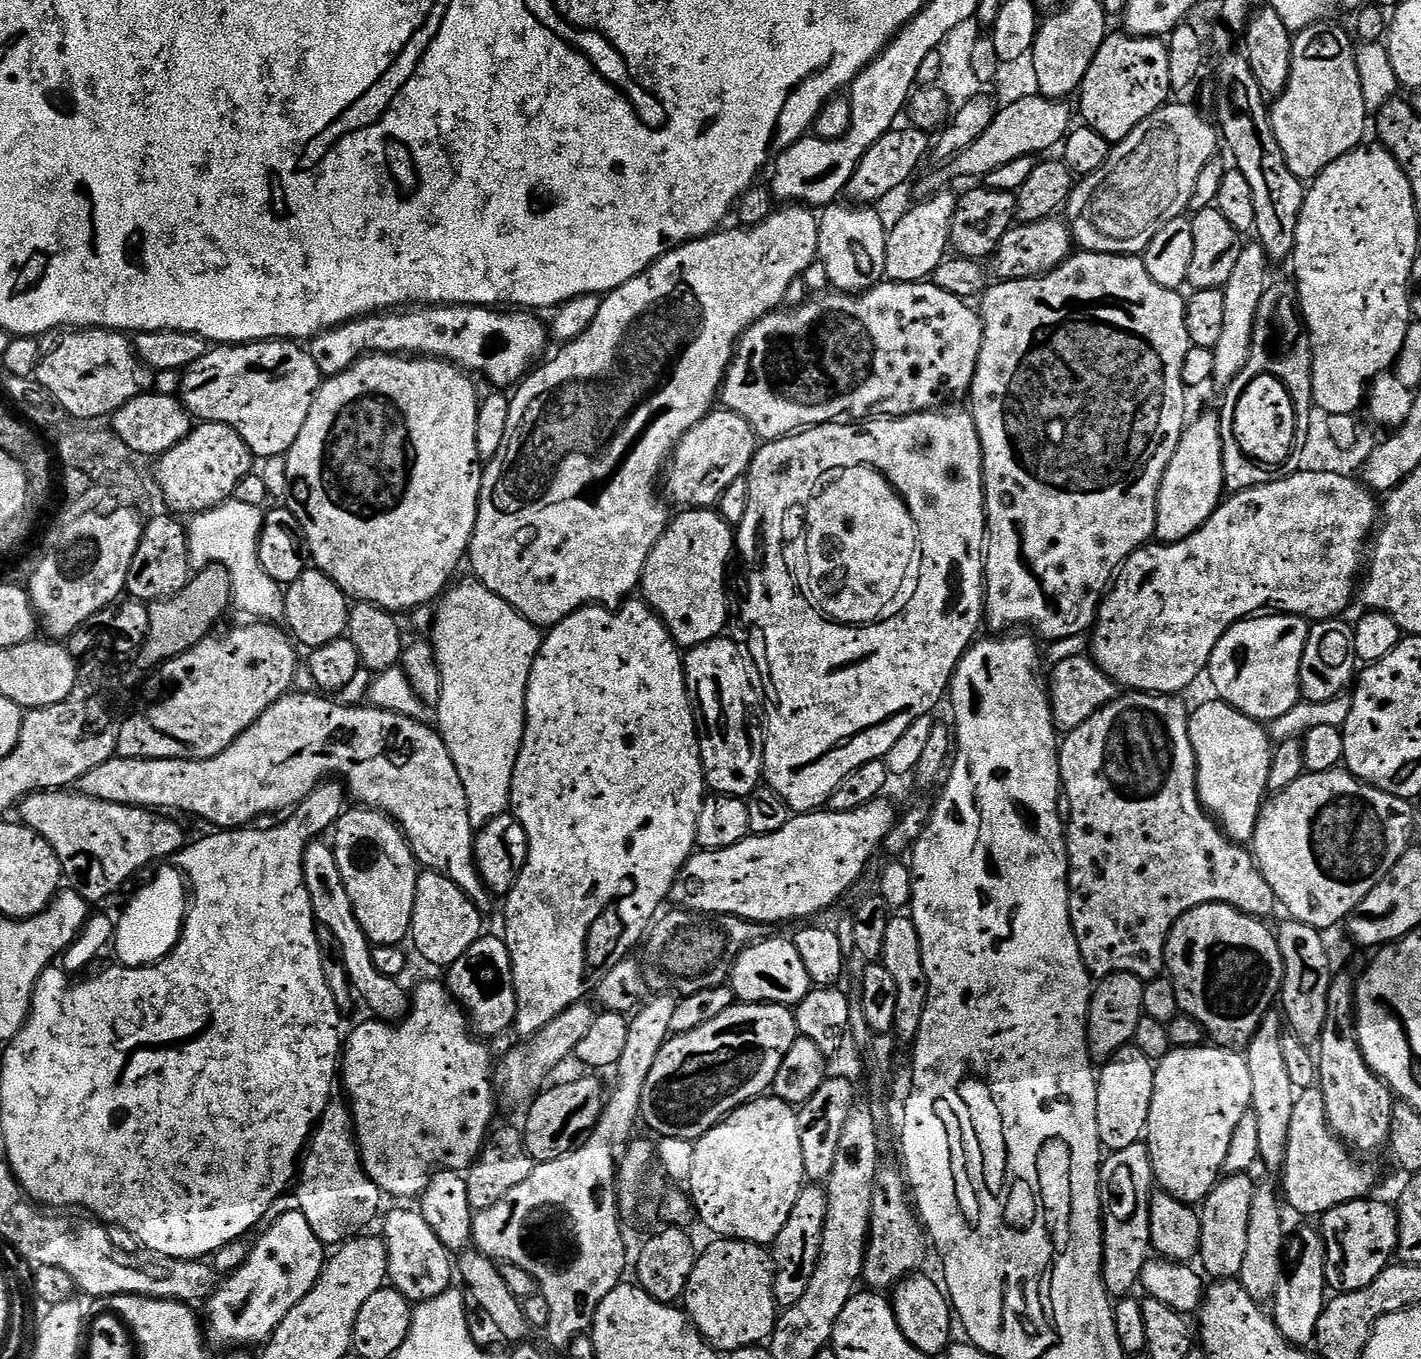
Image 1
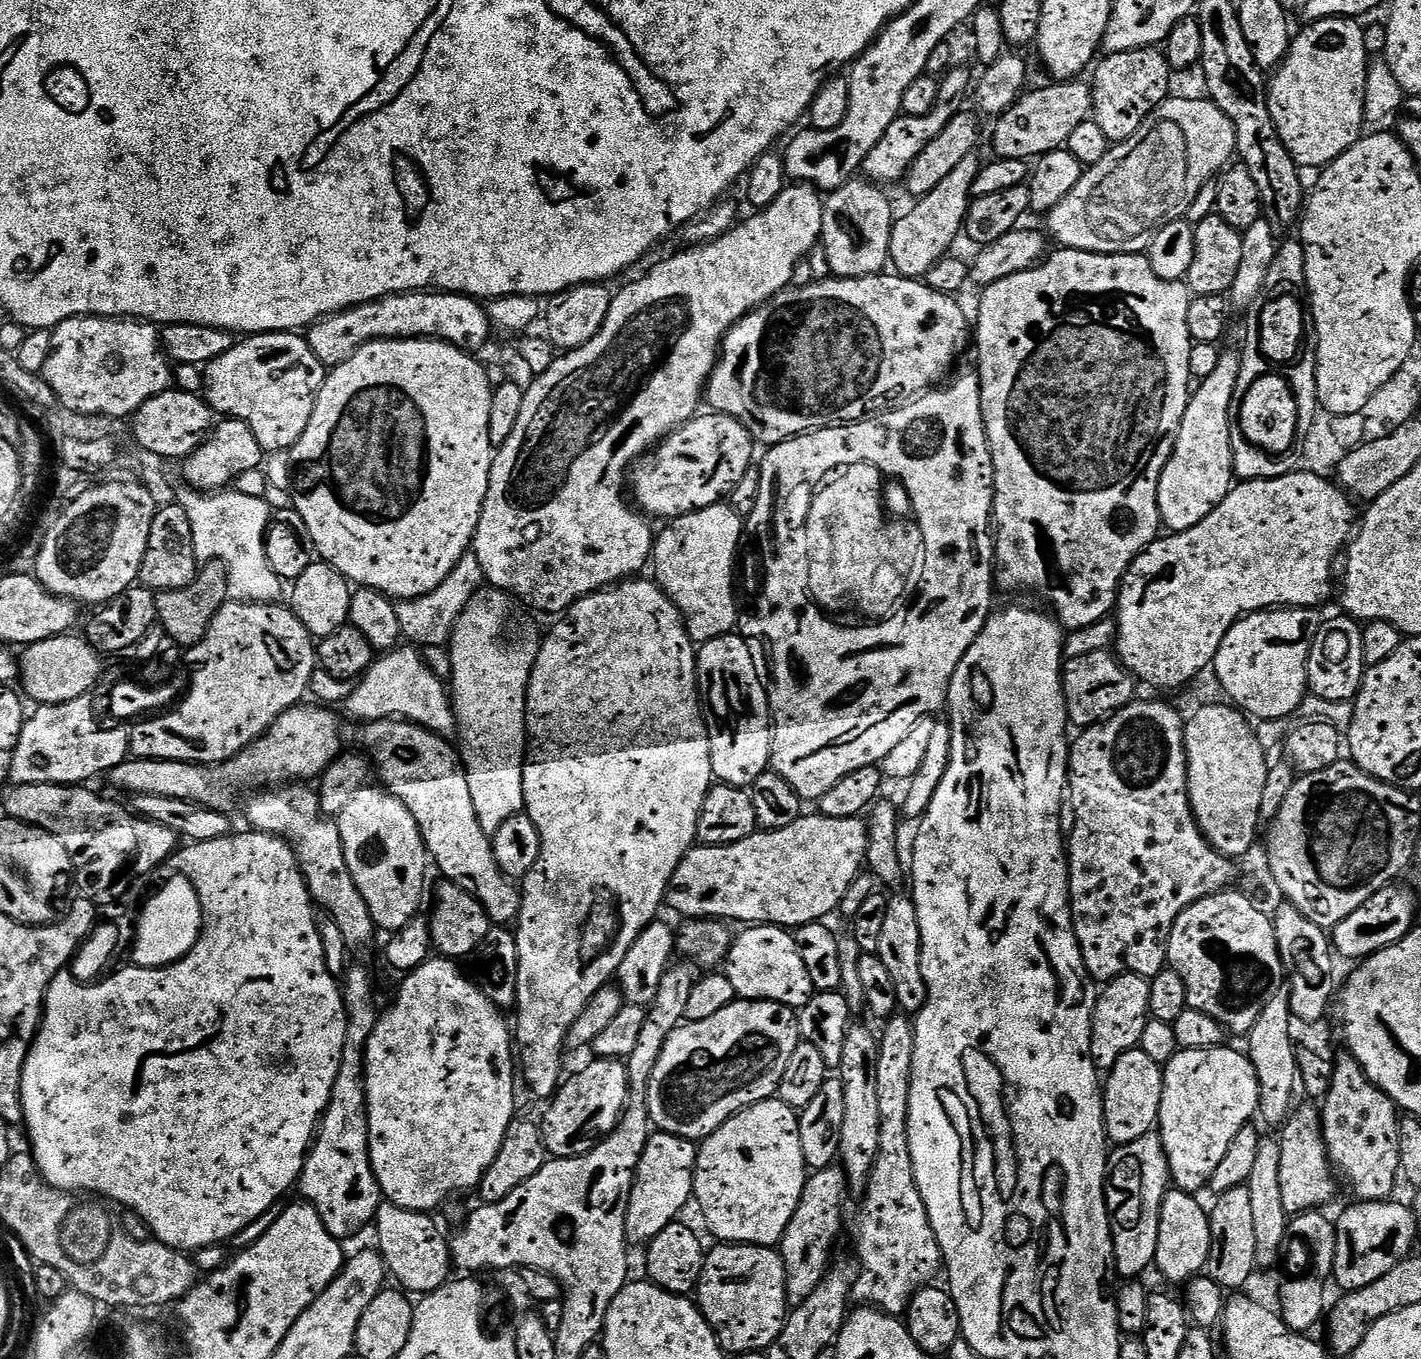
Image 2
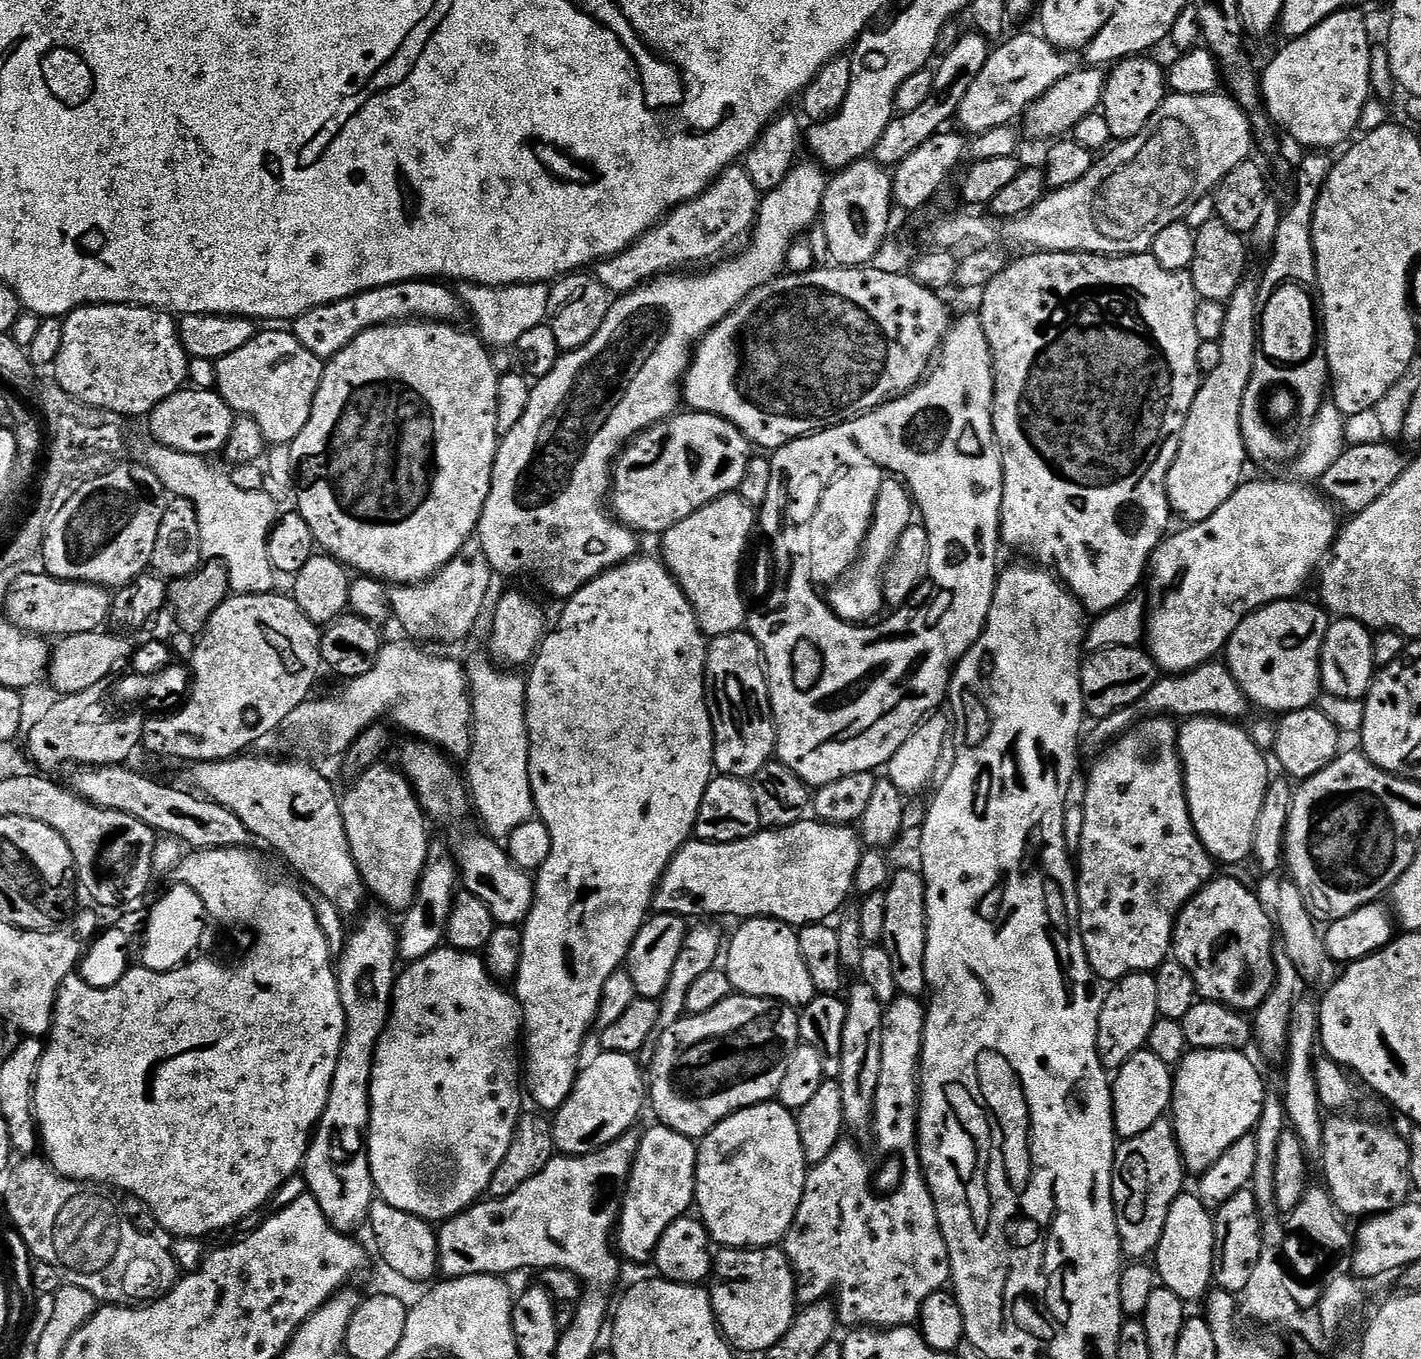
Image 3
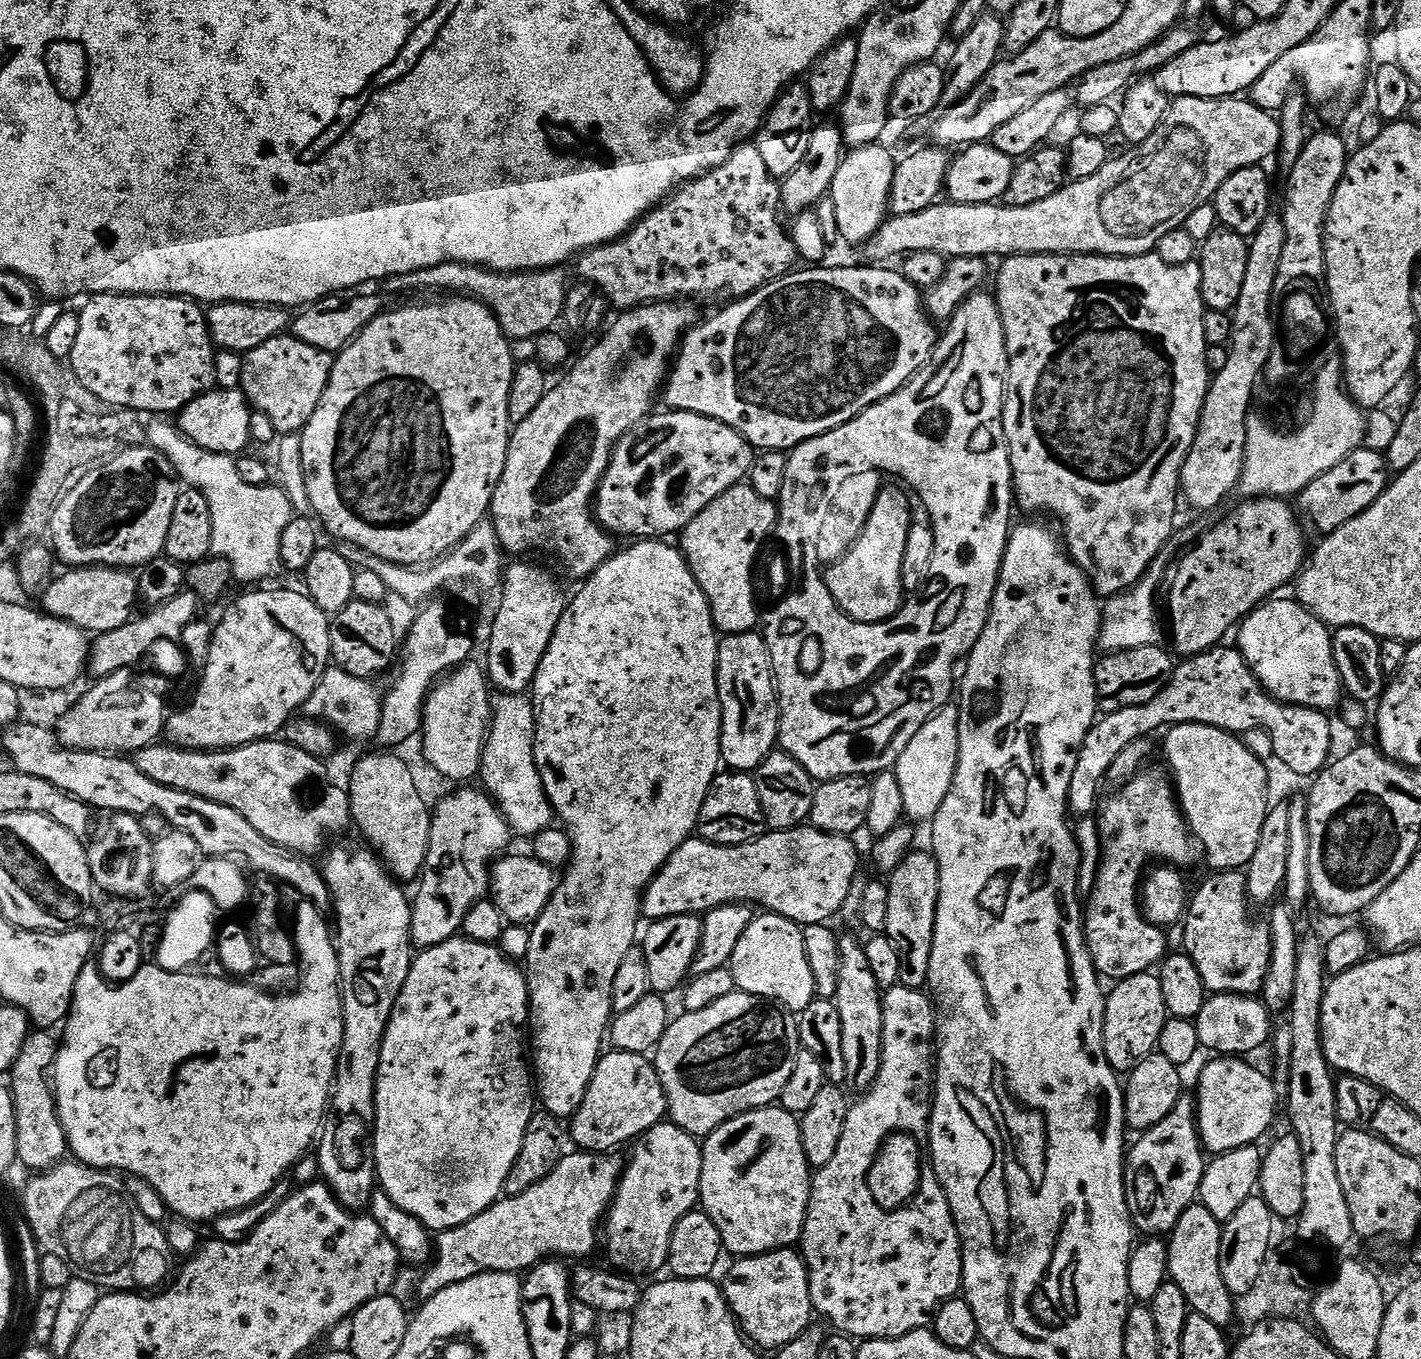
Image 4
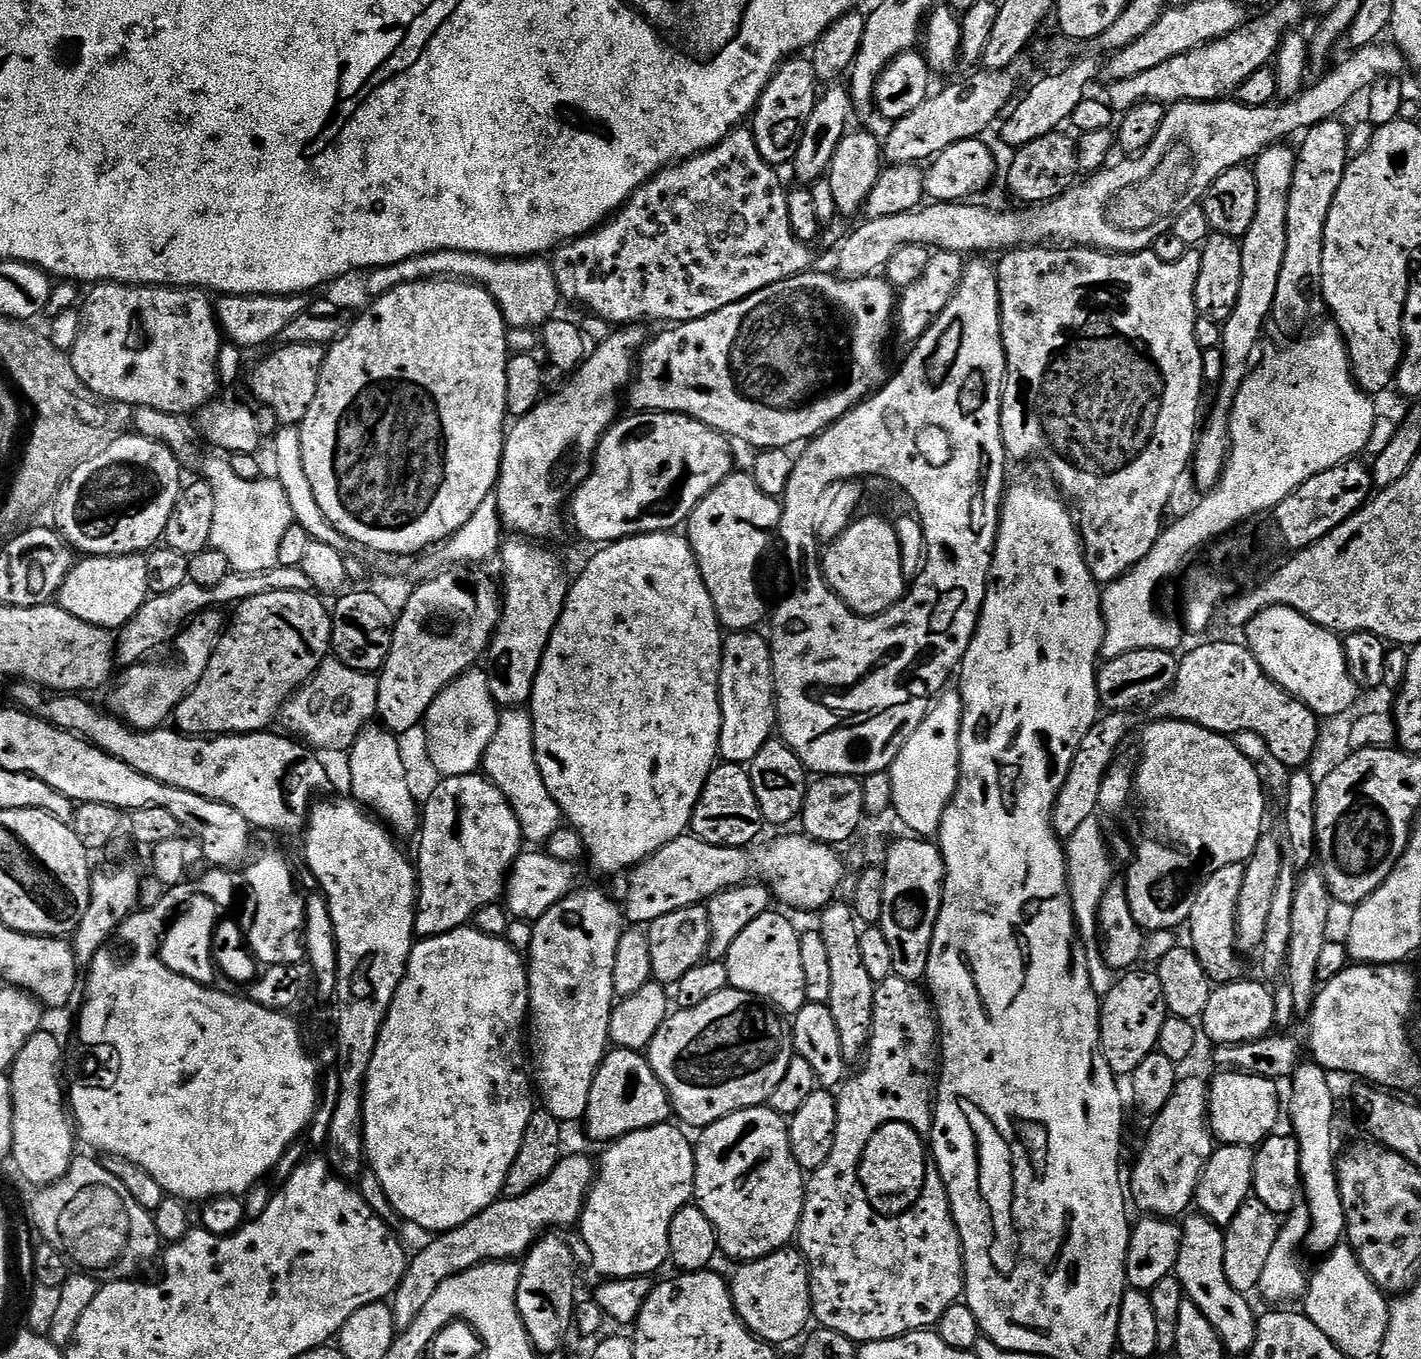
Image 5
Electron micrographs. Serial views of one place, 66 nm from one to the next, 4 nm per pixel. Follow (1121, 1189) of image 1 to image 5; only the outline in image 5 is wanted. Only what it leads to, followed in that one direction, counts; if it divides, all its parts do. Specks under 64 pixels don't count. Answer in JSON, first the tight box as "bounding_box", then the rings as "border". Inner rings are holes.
{"bounding_box":[1130,1076,1214,1218],"border":[[[1196,1076],[1177,1079],[1170,1102],[1151,1121],[1152,1129],[1132,1168],[1130,1200],[1144,1211],[1141,1213],[1152,1218],[1180,1218],[1193,1207],[1204,1165],[1214,1151],[1214,1137],[1207,1119],[1208,1084]]]}

